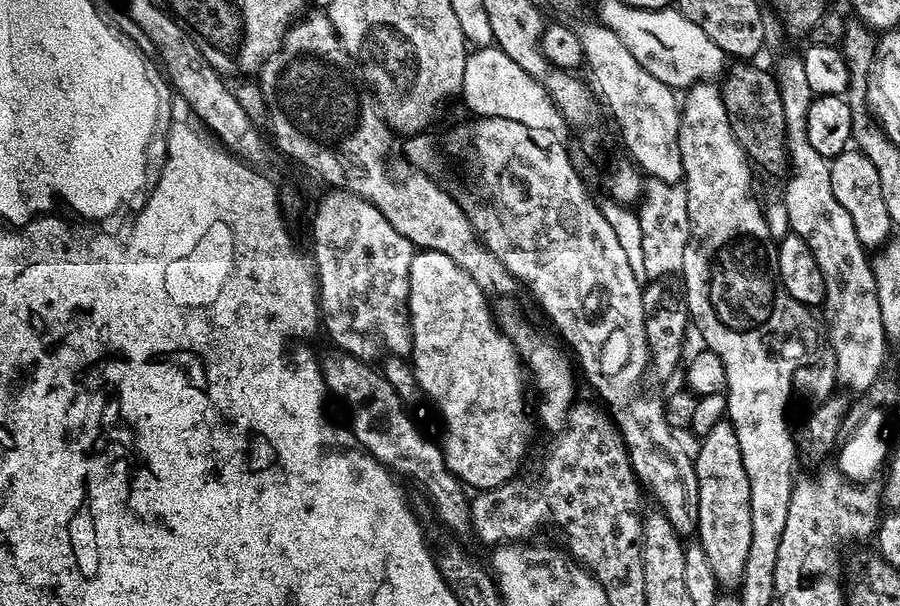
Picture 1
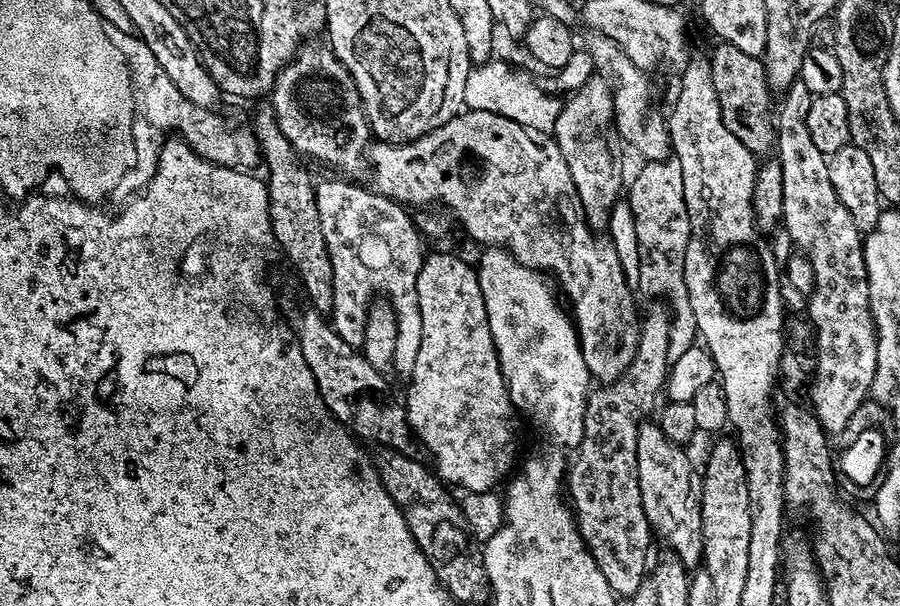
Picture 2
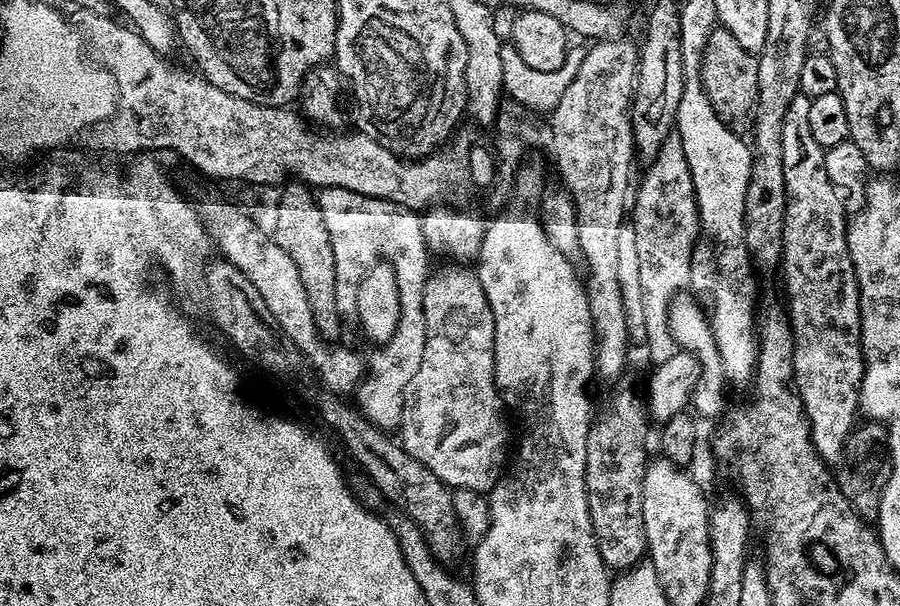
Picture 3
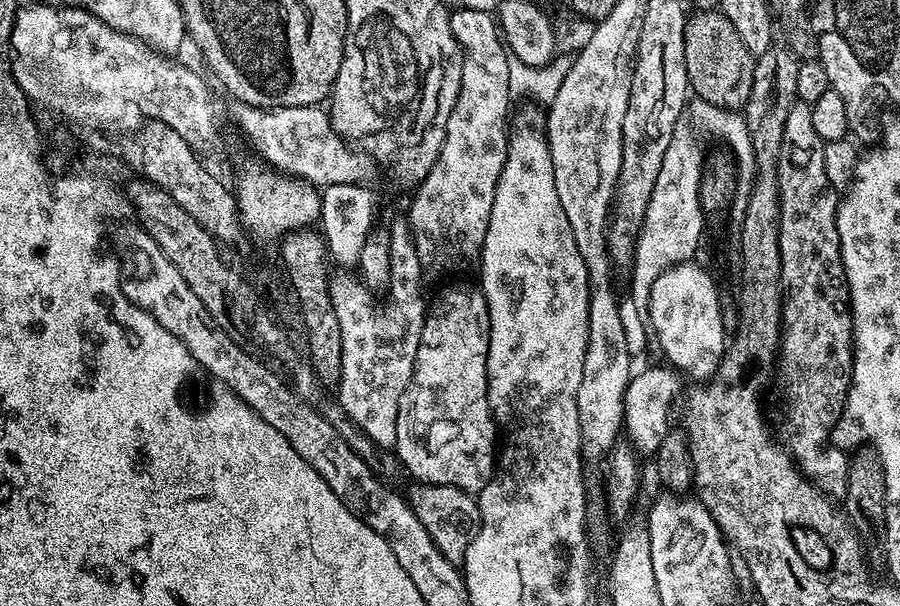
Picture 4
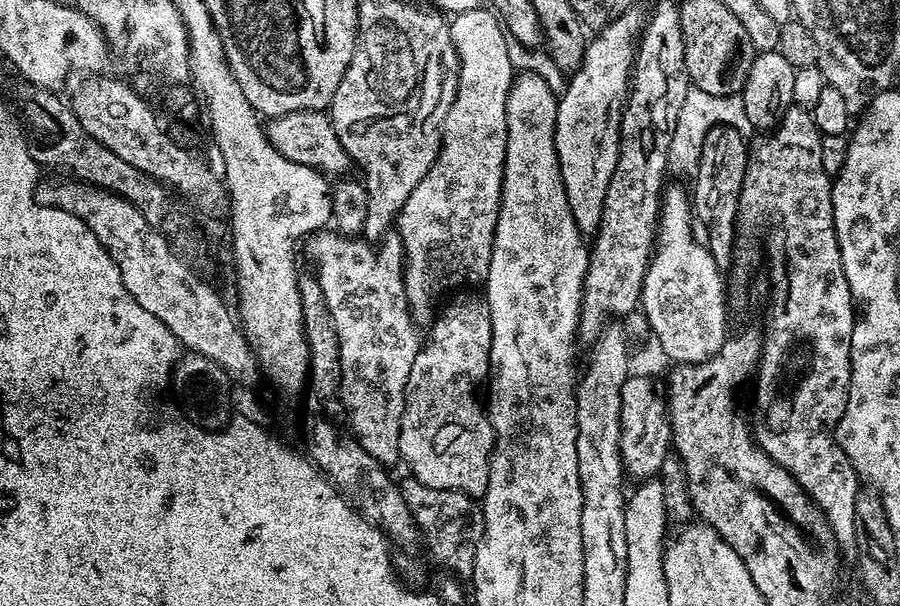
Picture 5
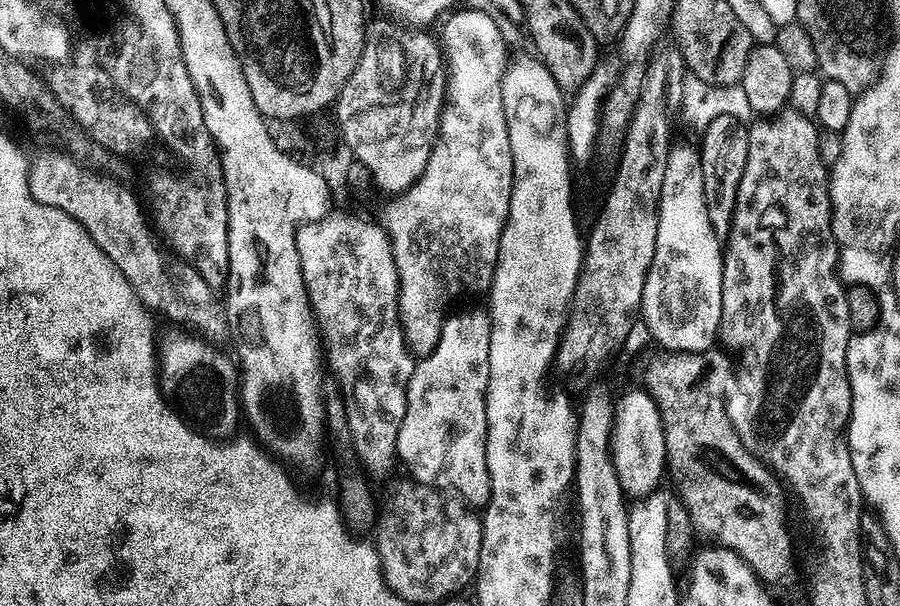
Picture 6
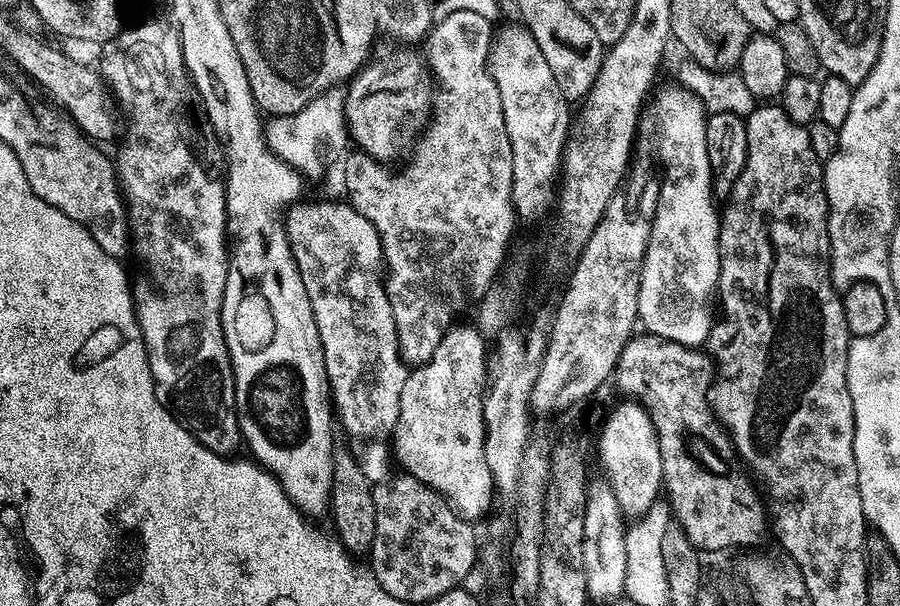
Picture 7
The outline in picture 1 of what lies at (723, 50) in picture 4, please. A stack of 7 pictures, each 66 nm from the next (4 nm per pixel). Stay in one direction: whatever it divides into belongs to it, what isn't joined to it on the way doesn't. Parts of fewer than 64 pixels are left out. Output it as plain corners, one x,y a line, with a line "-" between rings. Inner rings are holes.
740,62
736,69
729,71
722,80
722,95
726,106
726,118
730,118
730,130
734,138
747,152
749,161
757,169
769,172
772,176
787,177
790,172
790,161
788,158
788,143
786,142
786,113
782,111
782,94
776,85
775,75
764,68
755,68
755,63

